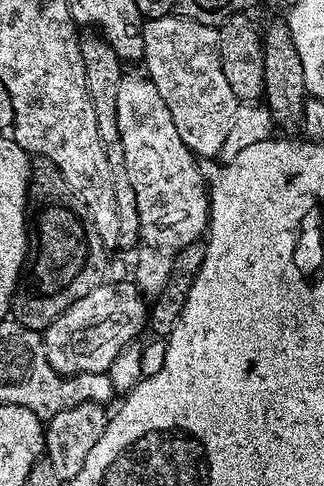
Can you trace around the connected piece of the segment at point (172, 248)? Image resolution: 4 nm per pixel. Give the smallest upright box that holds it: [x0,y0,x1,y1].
[118,71,210,254]

